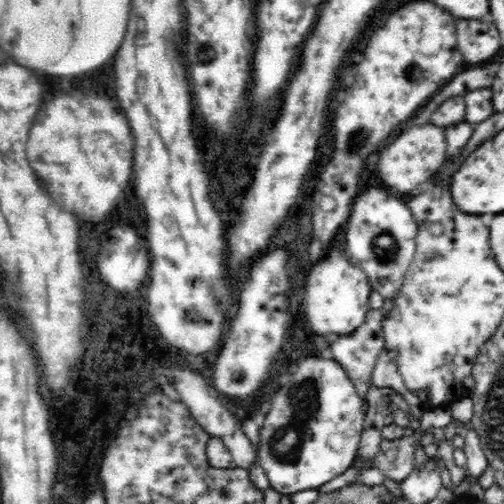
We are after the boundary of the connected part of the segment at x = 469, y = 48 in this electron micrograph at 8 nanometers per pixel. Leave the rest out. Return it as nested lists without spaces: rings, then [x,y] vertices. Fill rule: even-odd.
[[[491,17],[480,20],[460,18],[456,30],[459,52],[470,64],[487,64],[502,48],[499,30]]]

